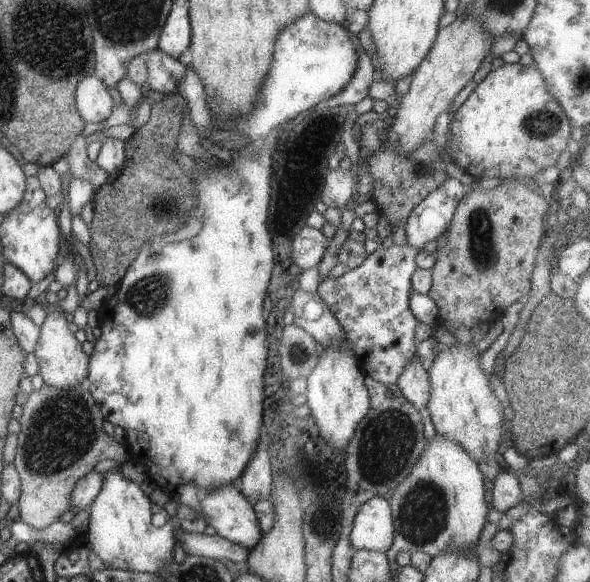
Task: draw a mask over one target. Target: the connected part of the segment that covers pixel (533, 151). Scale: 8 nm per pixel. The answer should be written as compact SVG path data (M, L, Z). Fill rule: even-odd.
M503 63L502 66L495 68L487 73L482 80L476 83L476 87L470 92L462 104L455 110L455 113L450 115L449 129L450 136L452 136L452 148L454 150L454 158L456 164L464 172L470 174L474 178L501 178L506 177L521 178L523 180L531 178L538 171L552 166L556 162L557 156L565 150L566 143L570 140L570 119L566 116L564 109L558 104L558 101L547 91L544 77L539 73L535 67L528 67L520 65L519 63Z

